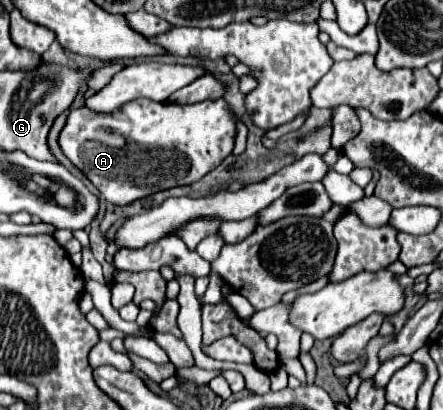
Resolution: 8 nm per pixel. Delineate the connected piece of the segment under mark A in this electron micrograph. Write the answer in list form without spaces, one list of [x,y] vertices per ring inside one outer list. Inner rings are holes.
[[[140,98],[124,104],[120,110],[112,114],[92,112],[88,108],[70,110],[68,120],[58,136],[60,150],[64,156],[82,172],[86,178],[98,188],[98,192],[110,204],[130,204],[138,198],[150,196],[158,190],[184,186],[200,180],[212,168],[216,168],[234,146],[236,126],[230,116],[230,106],[220,100],[204,100],[198,104],[170,104],[170,102],[152,102],[148,98]]]

